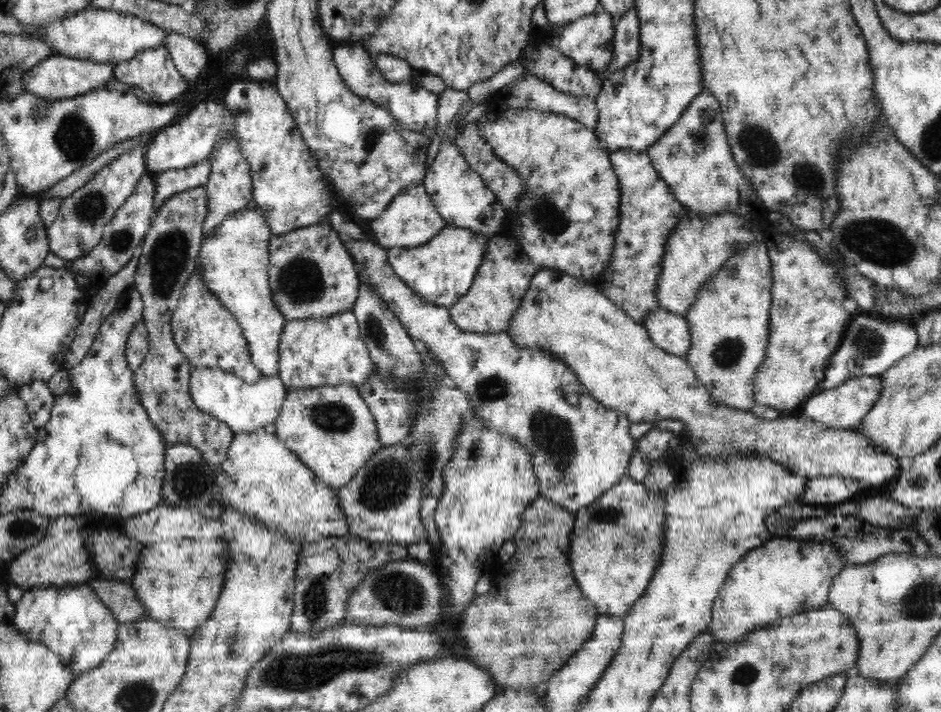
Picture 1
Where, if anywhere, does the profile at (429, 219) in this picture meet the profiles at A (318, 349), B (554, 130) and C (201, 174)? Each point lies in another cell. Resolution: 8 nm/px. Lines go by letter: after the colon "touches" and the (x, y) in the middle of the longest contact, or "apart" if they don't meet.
A: apart
B: apart
C: apart

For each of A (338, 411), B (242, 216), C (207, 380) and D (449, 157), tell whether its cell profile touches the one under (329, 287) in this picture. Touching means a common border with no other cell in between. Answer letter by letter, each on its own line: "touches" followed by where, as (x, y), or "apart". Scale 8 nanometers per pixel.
A: apart
B: touches (269, 282)
C: apart
D: apart

